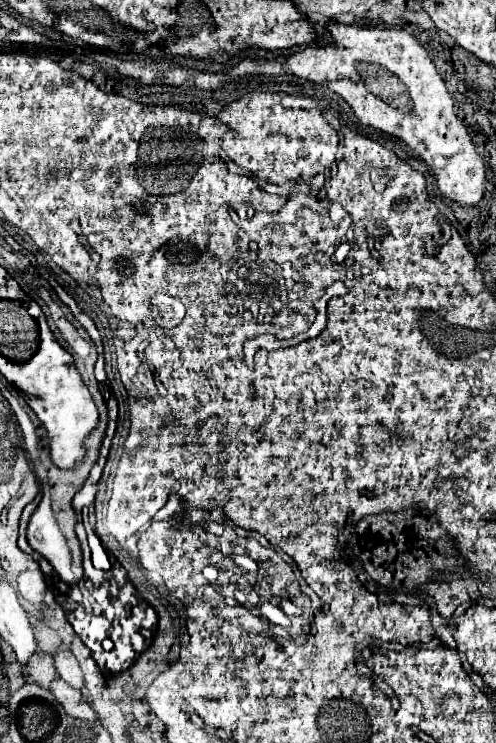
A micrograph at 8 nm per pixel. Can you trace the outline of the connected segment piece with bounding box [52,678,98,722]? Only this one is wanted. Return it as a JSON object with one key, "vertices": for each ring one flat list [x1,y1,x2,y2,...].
{"vertices":[[54,680,52,684,52,694,54,698,66,708,66,712,70,716,74,716,76,720,86,720,86,722,96,722,98,714,92,710,92,706,82,698,82,694,70,686,64,684,64,680]]}

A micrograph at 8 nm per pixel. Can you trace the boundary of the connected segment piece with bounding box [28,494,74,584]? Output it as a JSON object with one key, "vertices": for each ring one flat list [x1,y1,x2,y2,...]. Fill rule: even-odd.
{"vertices":[[48,494,42,496,42,502,38,504,28,522,28,544,54,566,64,582,74,584,74,574,70,570,70,550,64,534,54,520]]}

